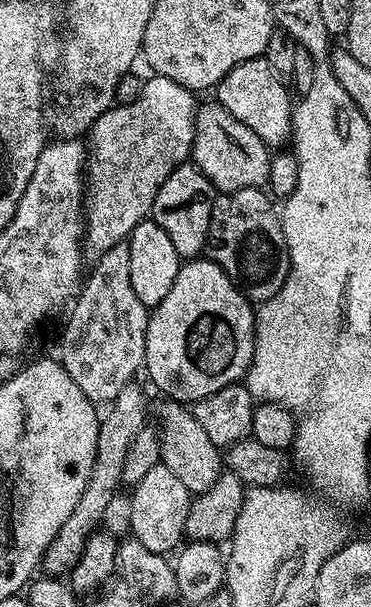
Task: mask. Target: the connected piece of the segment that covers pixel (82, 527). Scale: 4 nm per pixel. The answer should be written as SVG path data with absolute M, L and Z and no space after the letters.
M139 382L127 383L107 404L103 412L100 428L98 429L98 449L94 453L94 469L90 469L90 481L86 481L86 489L82 489L82 497L78 497L78 505L66 517L66 525L58 529L58 537L52 539L52 544L44 550L42 567L49 576L64 577L72 570L72 566L80 559L84 542L92 534L94 528L102 524L102 513L114 497L121 490L122 464L126 461L126 452L130 449L130 441L134 441L136 434L146 426L144 419L144 391Z

